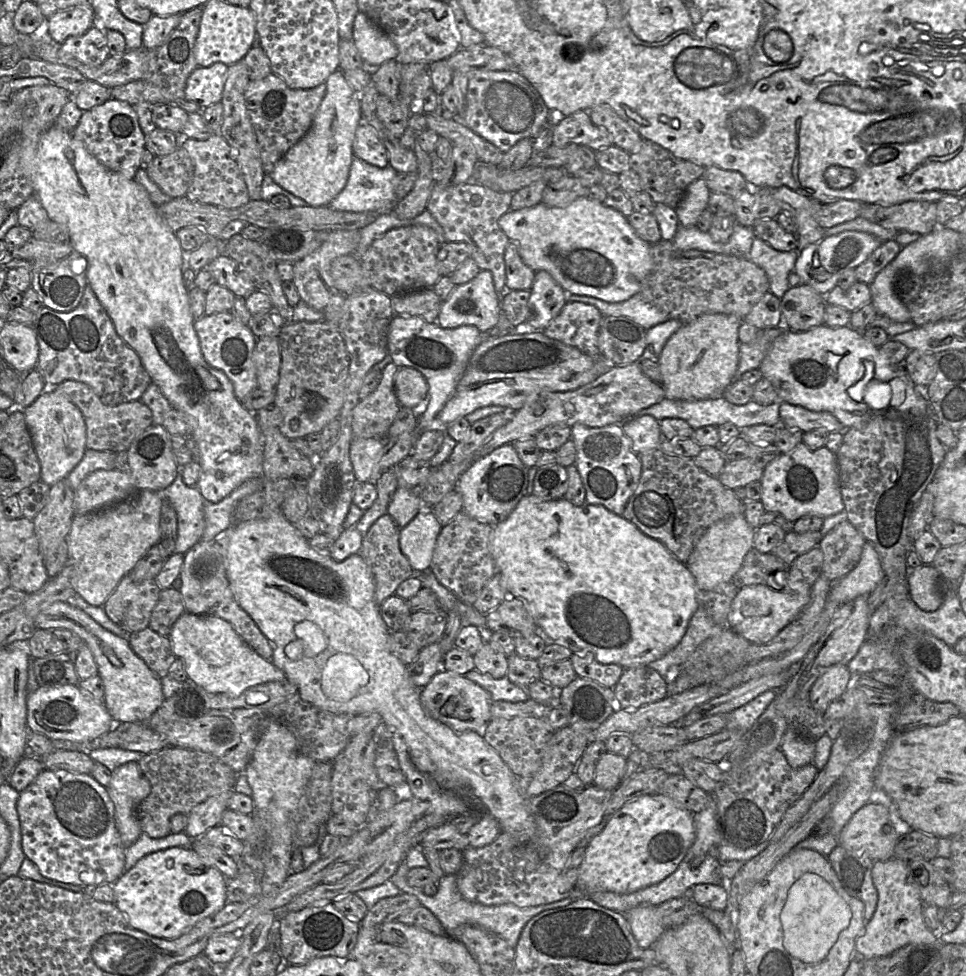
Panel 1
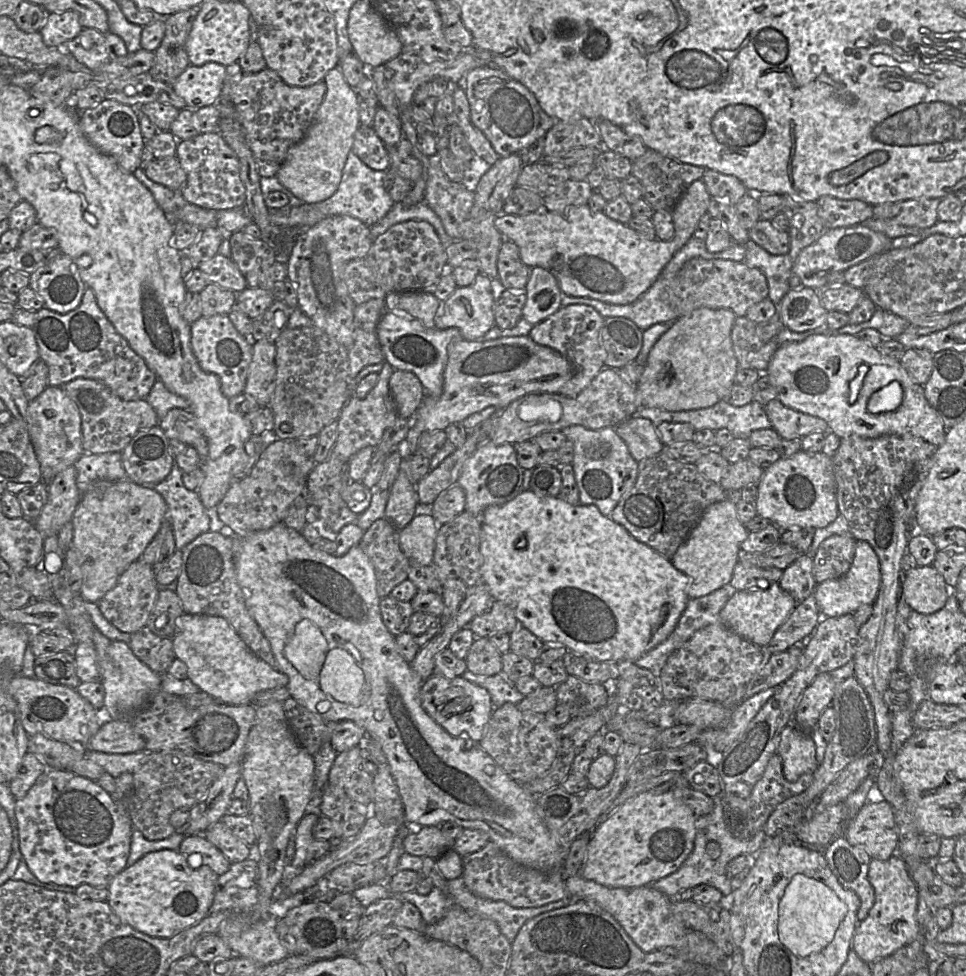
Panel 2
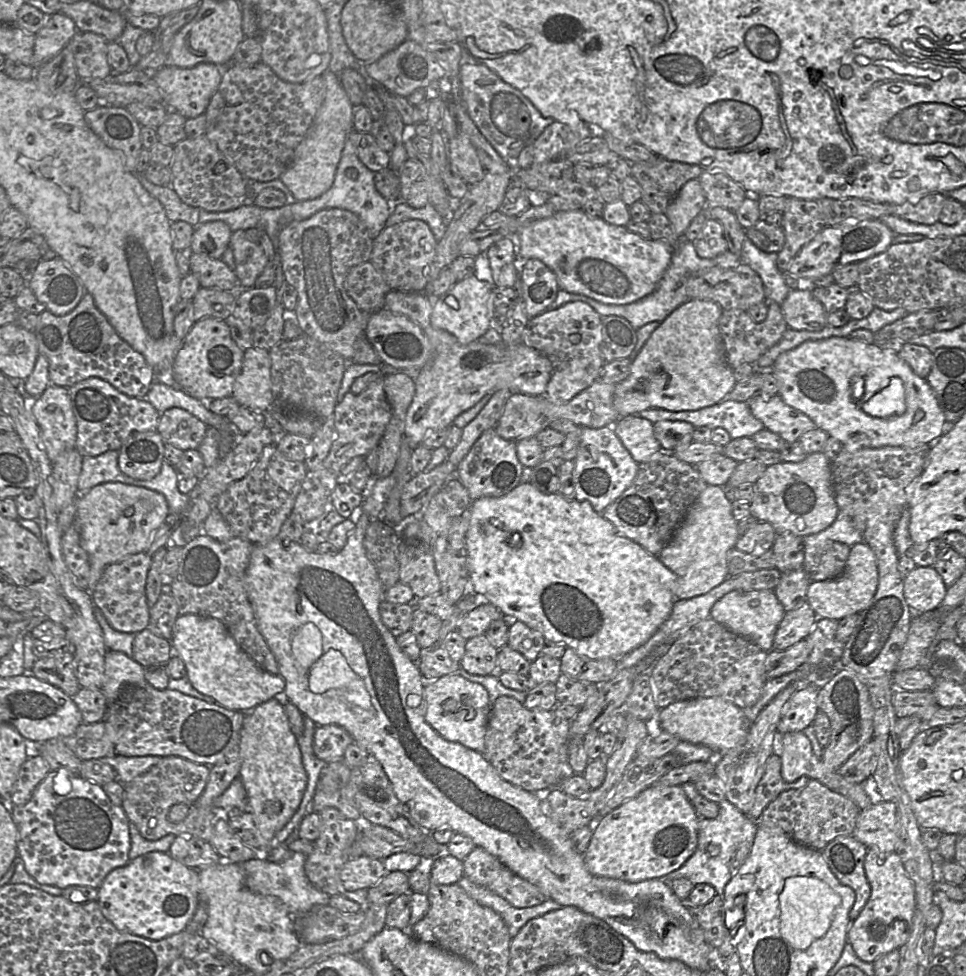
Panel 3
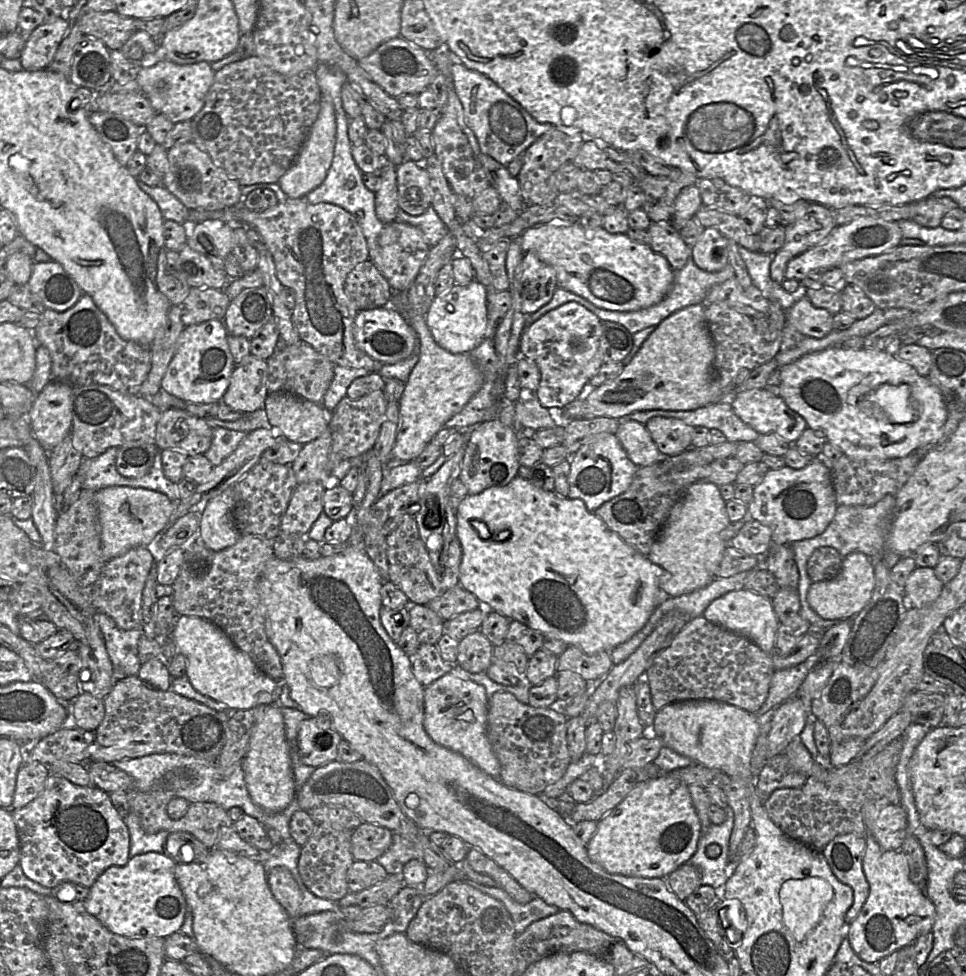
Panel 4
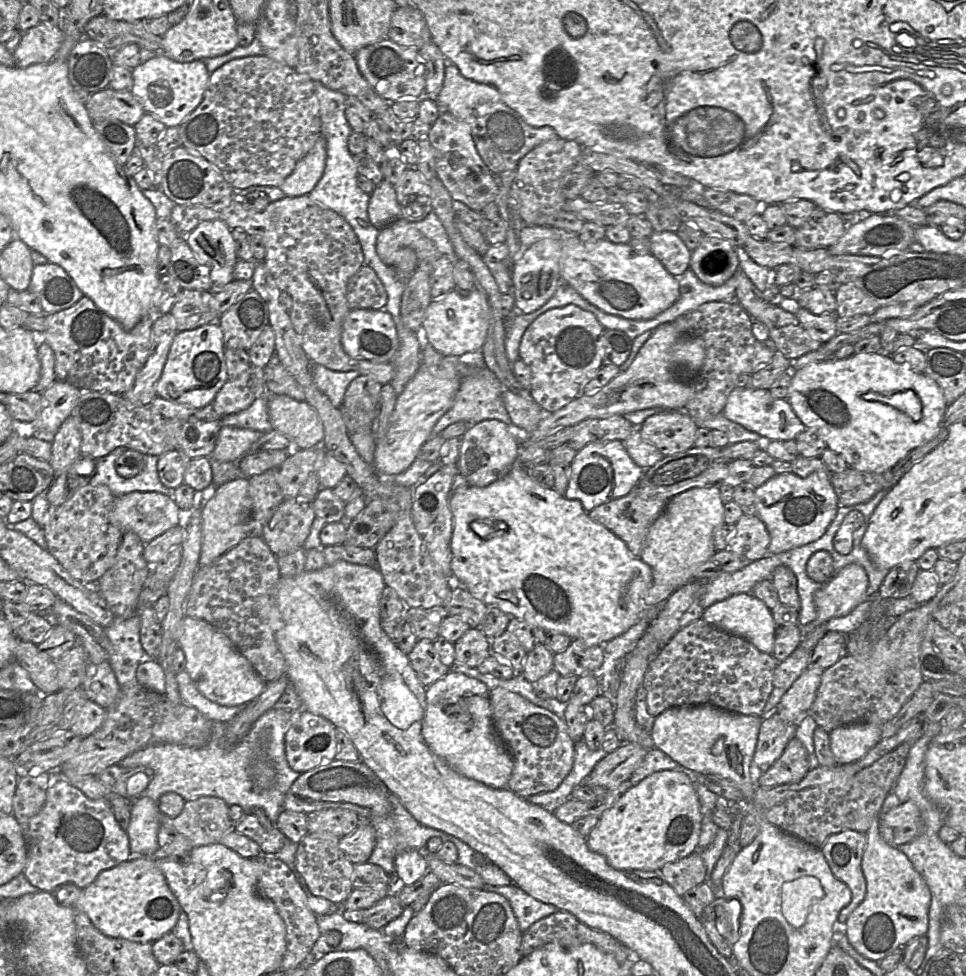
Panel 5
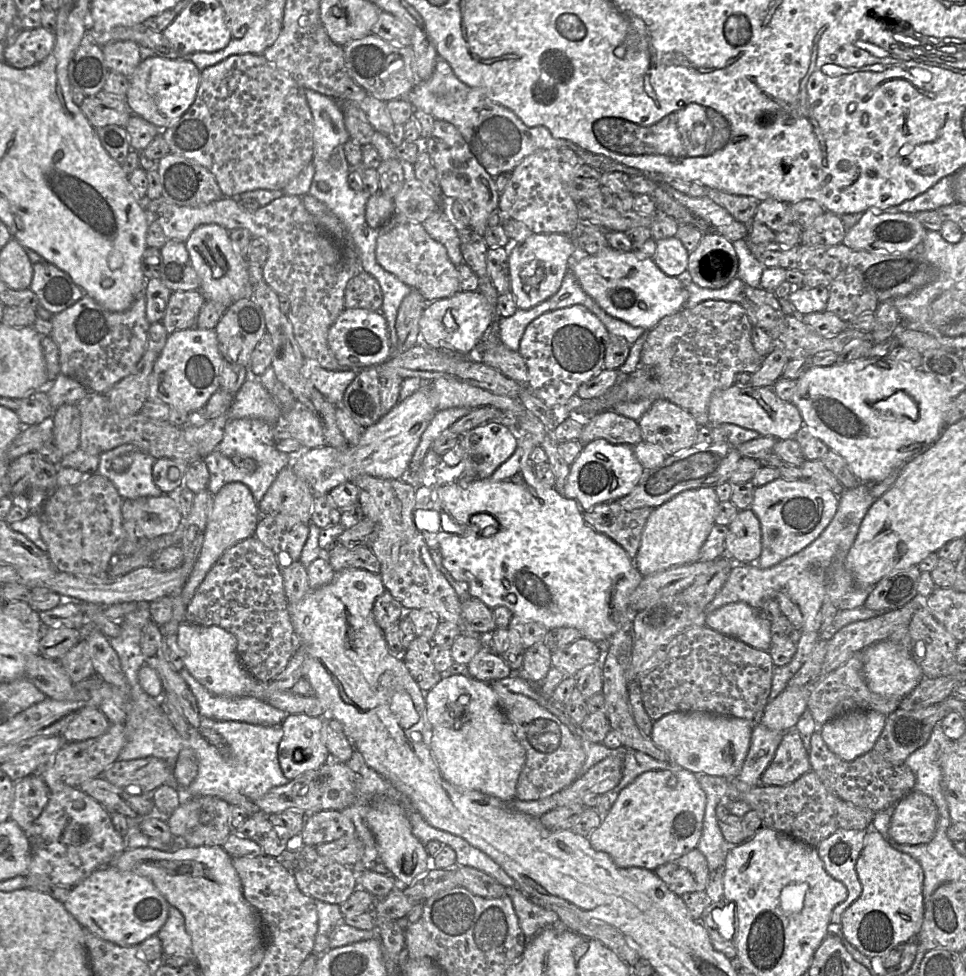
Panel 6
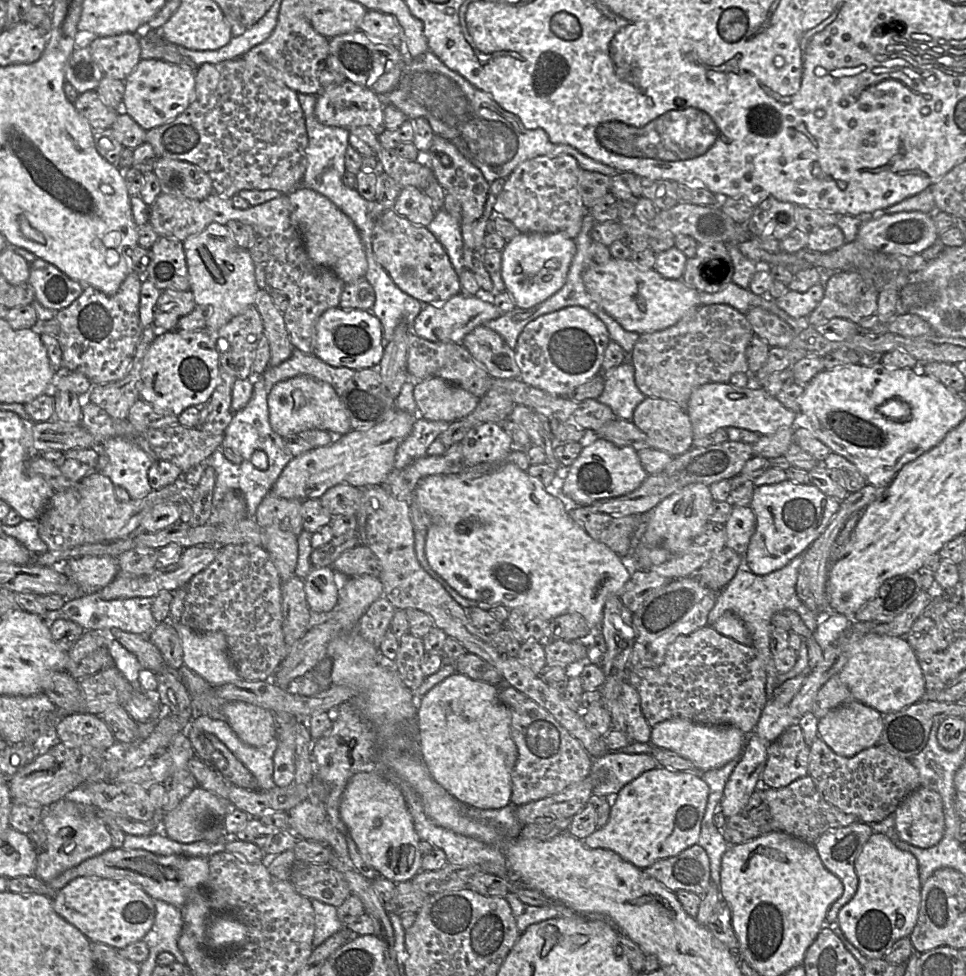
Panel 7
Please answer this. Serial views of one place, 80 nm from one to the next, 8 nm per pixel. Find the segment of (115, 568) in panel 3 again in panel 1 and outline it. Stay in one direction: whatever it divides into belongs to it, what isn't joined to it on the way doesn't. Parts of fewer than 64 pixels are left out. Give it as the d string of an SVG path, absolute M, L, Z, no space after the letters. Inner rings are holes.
M128 574L120 580L102 607L116 625L132 634L149 626L160 591L155 579L134 581Z

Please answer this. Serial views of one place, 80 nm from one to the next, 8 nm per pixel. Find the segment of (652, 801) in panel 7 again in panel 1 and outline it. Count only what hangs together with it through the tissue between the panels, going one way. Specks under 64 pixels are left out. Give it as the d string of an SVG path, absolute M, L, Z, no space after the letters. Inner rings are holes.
M662 794L644 795L625 804L585 847L578 892L583 896L596 892L630 894L666 879L694 843L693 814Z

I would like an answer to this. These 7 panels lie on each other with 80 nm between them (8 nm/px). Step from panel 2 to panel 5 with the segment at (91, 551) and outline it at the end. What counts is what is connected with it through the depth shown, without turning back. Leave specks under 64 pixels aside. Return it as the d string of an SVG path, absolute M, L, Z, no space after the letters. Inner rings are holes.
M134 491L116 496L110 512L110 523L122 531L136 533L143 543L148 543L184 520L182 511L171 497L158 492Z

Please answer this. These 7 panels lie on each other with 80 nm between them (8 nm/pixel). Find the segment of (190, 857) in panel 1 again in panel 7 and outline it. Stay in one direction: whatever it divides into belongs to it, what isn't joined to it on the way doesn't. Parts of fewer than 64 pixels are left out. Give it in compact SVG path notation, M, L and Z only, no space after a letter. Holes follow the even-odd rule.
M80 876L67 883L52 898L55 912L82 932L90 942L116 949L142 940L155 919L155 901L126 878Z

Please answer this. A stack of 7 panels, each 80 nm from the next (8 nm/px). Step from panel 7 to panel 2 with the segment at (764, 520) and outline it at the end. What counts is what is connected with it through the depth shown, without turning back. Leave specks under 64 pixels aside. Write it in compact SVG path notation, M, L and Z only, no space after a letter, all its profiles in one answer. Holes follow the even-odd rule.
M804 450L798 451L789 458L780 458L765 469L758 482L755 506L757 515L769 519L782 531L792 527L814 529L826 527L839 515L832 458L823 451L811 453Z

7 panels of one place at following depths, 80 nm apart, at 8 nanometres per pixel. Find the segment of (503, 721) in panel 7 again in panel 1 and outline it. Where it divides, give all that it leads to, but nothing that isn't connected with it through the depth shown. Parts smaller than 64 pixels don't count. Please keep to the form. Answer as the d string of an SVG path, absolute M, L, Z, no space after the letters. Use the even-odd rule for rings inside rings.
M445 670L438 671L421 689L420 703L428 716L457 732L481 732L491 720L492 700L489 693L463 675Z

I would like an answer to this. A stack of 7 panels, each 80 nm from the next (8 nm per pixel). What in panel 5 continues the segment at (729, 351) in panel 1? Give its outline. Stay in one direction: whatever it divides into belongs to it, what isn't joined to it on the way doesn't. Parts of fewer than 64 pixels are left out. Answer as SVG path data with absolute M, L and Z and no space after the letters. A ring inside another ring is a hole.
M673 322L662 323L652 331L626 371L620 372L596 393L577 396L563 408L547 414L535 430L520 433L521 444L527 440L542 444L543 439L557 429L573 427L586 419L623 416L647 408L684 410L697 391L697 382L684 383L677 380L672 369L674 366L683 366L692 374L698 374L705 358L705 343L700 337L680 334Z

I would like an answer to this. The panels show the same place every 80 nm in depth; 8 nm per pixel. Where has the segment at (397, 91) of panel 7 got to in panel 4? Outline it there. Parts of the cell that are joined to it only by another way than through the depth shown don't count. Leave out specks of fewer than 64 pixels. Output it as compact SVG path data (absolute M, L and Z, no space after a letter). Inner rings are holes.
M455 62L452 67L454 89L459 97L468 126L474 132L482 153L507 166L520 156L543 134L556 129L551 123L537 122L517 101L486 75L466 67L462 62Z

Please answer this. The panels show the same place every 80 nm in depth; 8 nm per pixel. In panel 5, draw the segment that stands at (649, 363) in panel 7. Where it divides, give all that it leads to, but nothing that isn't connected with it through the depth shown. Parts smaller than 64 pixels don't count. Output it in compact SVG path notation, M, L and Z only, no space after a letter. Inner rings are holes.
M723 301L704 303L673 321L680 334L700 337L705 343L706 358L698 374L692 374L683 366L674 366L672 369L677 380L697 382L695 395L684 407L697 427L701 427L703 421L722 413L729 394L737 387L737 377L741 373L752 375L771 361L775 349L770 339L760 342L754 337L752 321L752 317L738 302Z

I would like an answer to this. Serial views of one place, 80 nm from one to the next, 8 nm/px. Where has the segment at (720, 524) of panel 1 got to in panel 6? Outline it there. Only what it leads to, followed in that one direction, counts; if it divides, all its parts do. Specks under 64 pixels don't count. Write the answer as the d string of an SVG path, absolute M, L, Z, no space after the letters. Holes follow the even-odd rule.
M701 487L680 492L650 514L635 557L635 566L643 576L664 571L677 565L699 561L701 547L712 527L719 500L714 488Z

